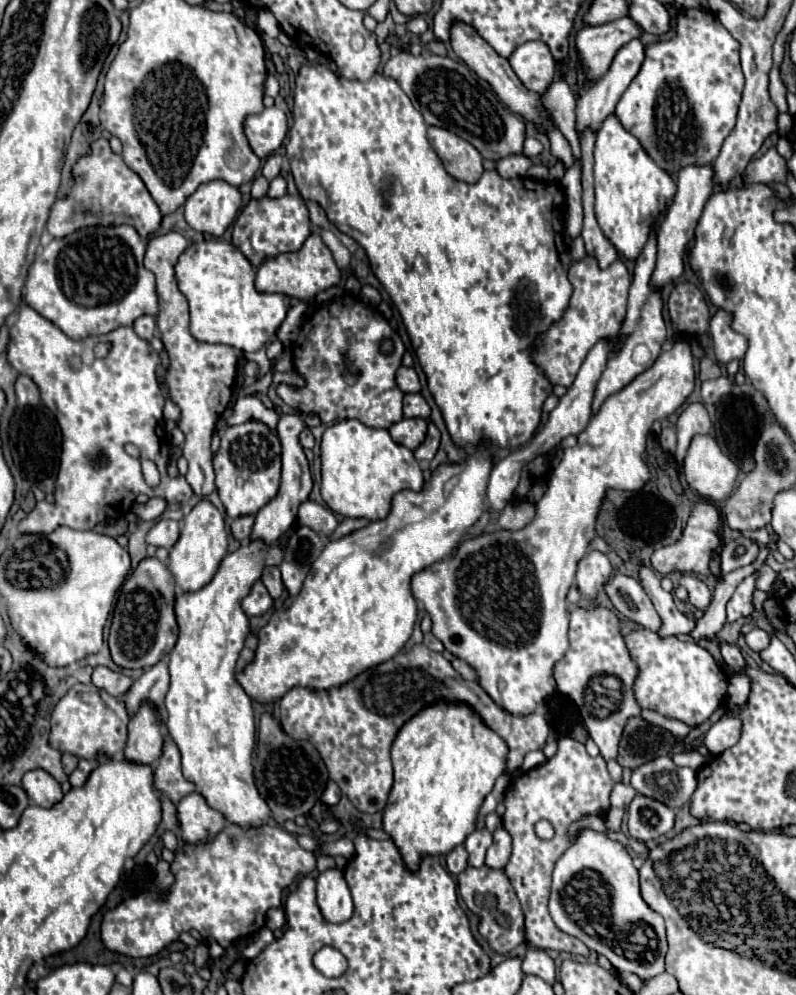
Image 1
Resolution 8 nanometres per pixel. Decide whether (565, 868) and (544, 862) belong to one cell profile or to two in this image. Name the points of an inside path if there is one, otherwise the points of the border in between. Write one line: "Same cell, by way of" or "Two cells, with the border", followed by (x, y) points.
Two cells, with the border (581, 831), (581, 835), (576, 839), (576, 842), (558, 859), (553, 870), (549, 912), (554, 923), (564, 933), (573, 935), (586, 945)

